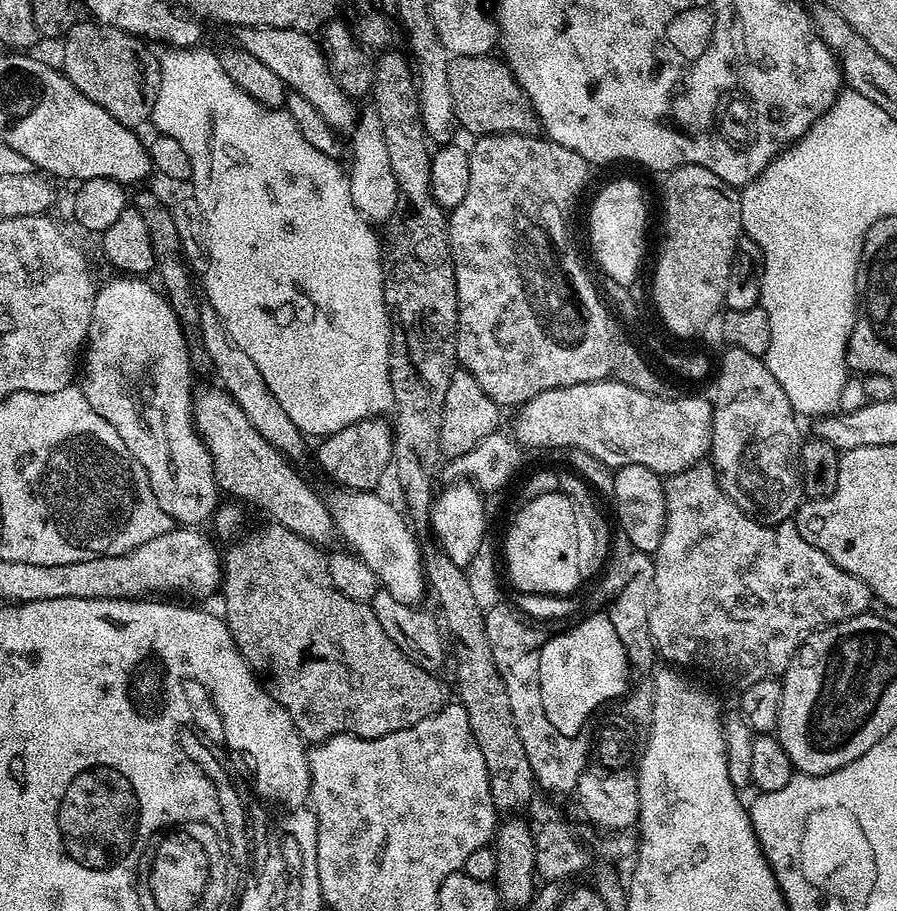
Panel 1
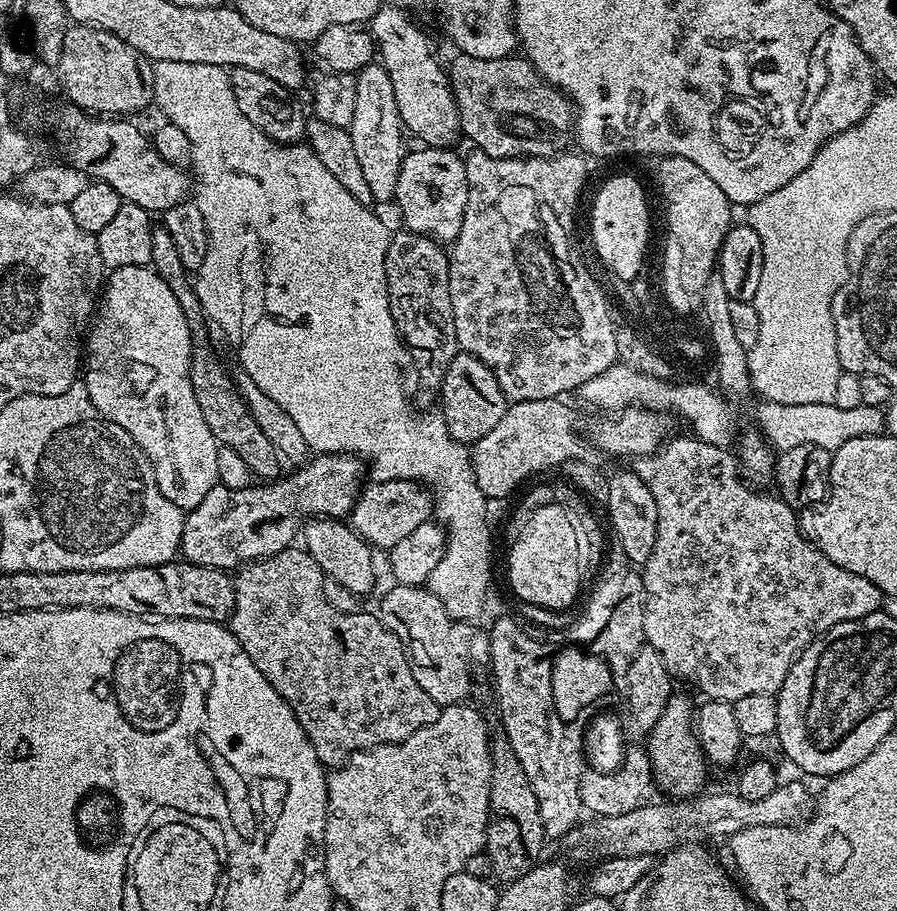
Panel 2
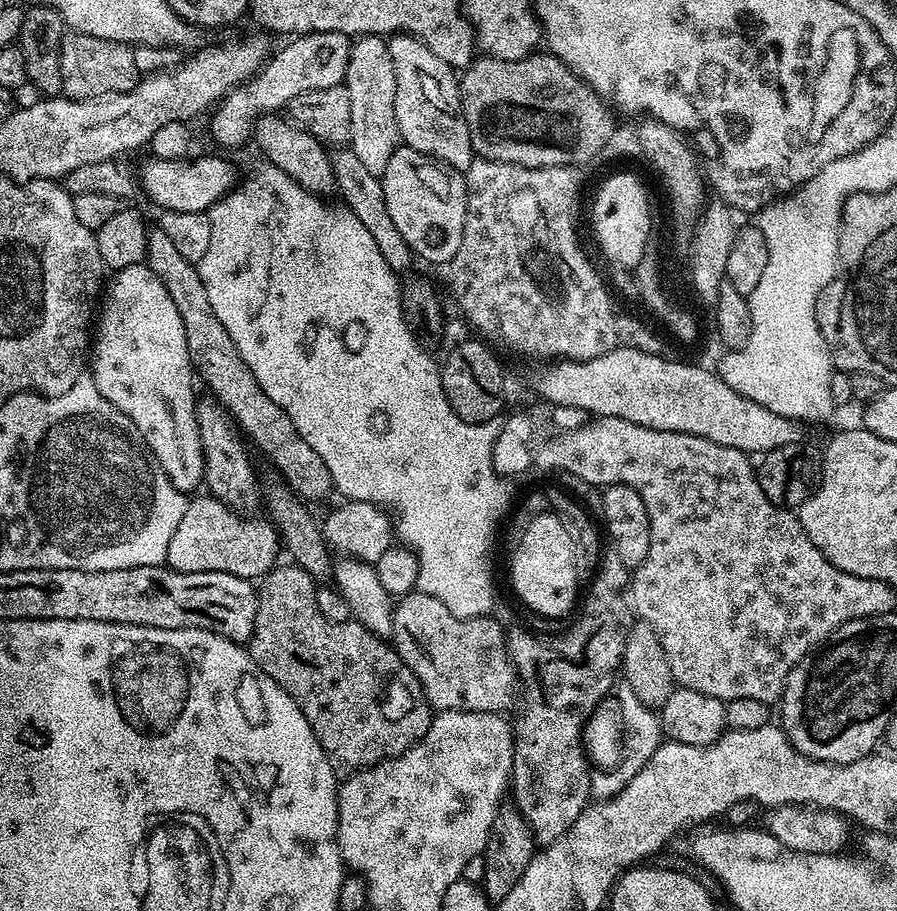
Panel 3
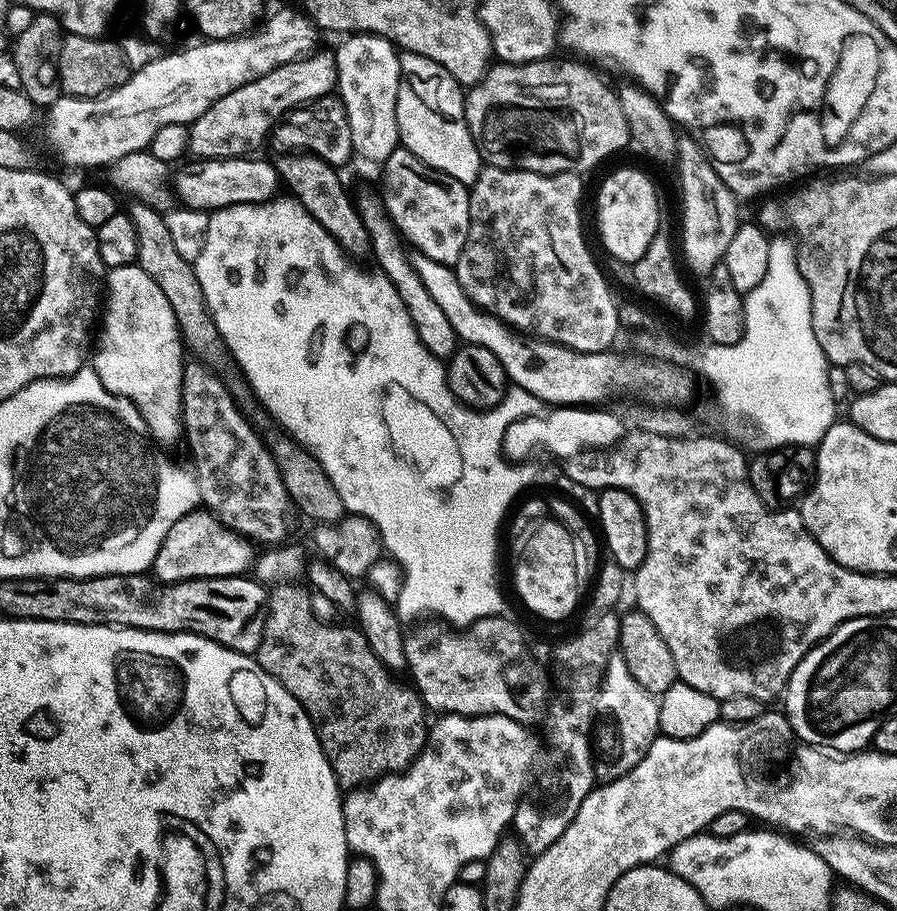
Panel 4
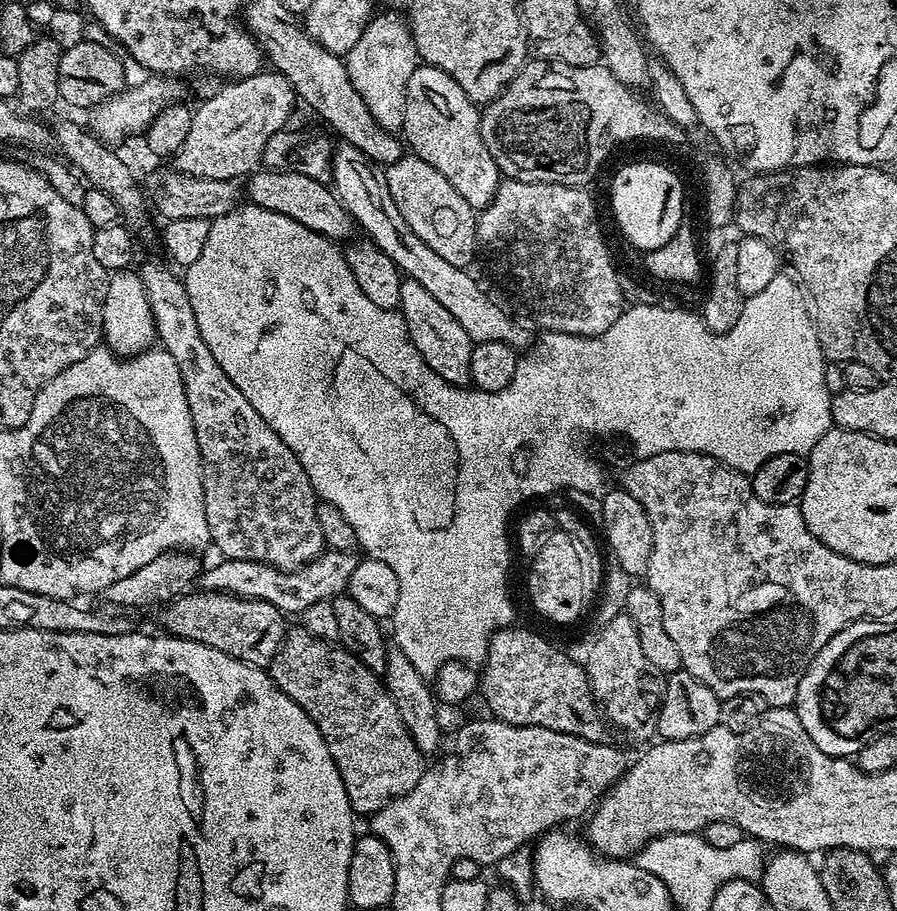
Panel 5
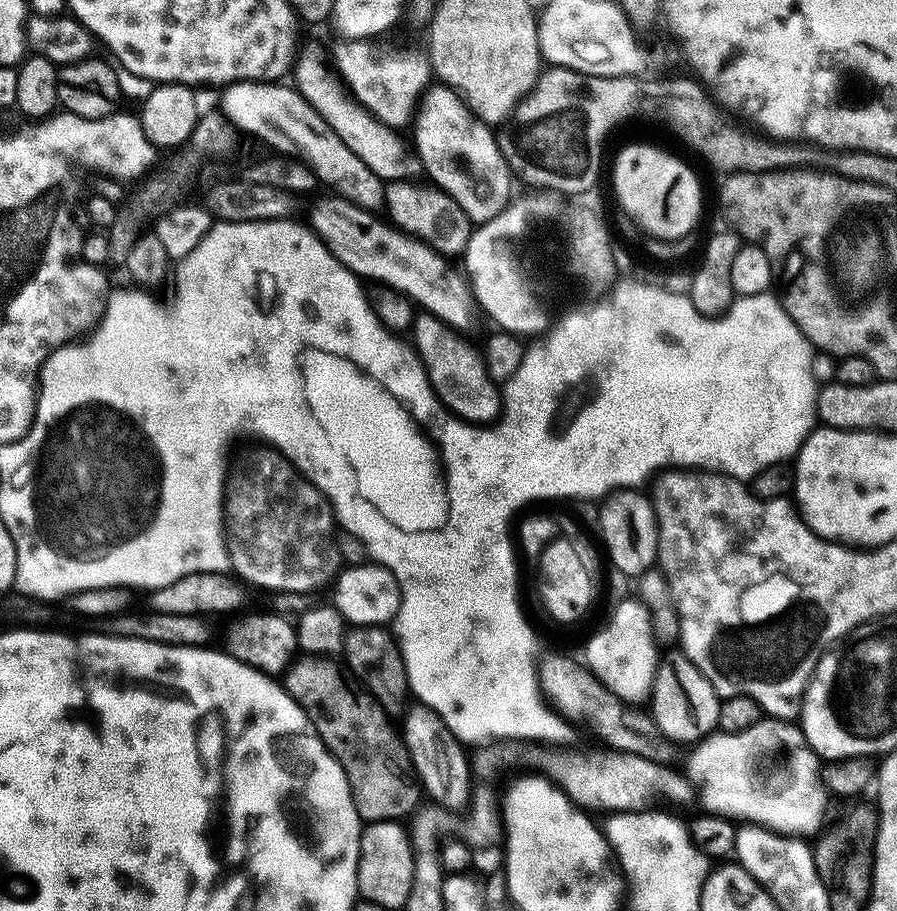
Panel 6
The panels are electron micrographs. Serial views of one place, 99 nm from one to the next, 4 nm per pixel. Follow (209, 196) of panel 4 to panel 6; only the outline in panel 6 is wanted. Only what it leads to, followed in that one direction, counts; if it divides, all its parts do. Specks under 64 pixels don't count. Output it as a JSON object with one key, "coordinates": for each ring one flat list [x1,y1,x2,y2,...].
{"coordinates":[[335,194,324,195,328,196,313,202,306,220,316,237,330,249,334,258,338,258,338,262,345,264,358,278,385,284,387,288,407,296,413,305,436,316,443,324,464,330,472,320,474,297,467,279,459,271,456,273,445,257,383,219,375,220,369,209,359,208,357,204]]}

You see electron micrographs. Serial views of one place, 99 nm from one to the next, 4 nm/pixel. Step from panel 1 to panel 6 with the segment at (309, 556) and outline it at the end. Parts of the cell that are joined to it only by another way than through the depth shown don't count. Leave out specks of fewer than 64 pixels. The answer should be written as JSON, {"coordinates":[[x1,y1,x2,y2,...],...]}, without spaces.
{"coordinates":[[301,655,288,665,282,676,282,683,290,698,294,698,294,702,298,702,300,709,311,718,316,735,342,766,350,782,354,806,358,810,361,821,400,822,404,820,403,816,411,817,417,811,421,803,420,796,422,800,420,780,412,771,412,759,408,757,408,751,397,725,396,728,392,725,395,724,393,717,384,711,384,707,364,689,364,685,339,659]]}

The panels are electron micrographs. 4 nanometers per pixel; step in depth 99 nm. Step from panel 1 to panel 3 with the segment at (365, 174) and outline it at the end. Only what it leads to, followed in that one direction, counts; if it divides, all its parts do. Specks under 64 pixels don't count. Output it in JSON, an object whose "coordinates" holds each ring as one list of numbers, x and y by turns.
{"coordinates":[[359,37,353,43,344,85,350,94,351,104,349,145,368,172,379,177,385,172,392,153,400,144,397,116,394,114,397,80,394,78,393,59,390,58,387,41,383,37]]}

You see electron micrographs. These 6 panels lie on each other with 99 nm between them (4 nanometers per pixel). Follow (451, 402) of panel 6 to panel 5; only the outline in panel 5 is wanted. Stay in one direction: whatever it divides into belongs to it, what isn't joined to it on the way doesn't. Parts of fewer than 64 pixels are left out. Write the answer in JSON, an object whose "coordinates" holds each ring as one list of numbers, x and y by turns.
{"coordinates":[[407,277,401,281,398,309,404,317,404,325,410,334,410,342,422,354,424,365,434,374,438,374,450,386,464,386,470,380,470,354,474,341,446,306,438,298,427,293,416,279]]}

